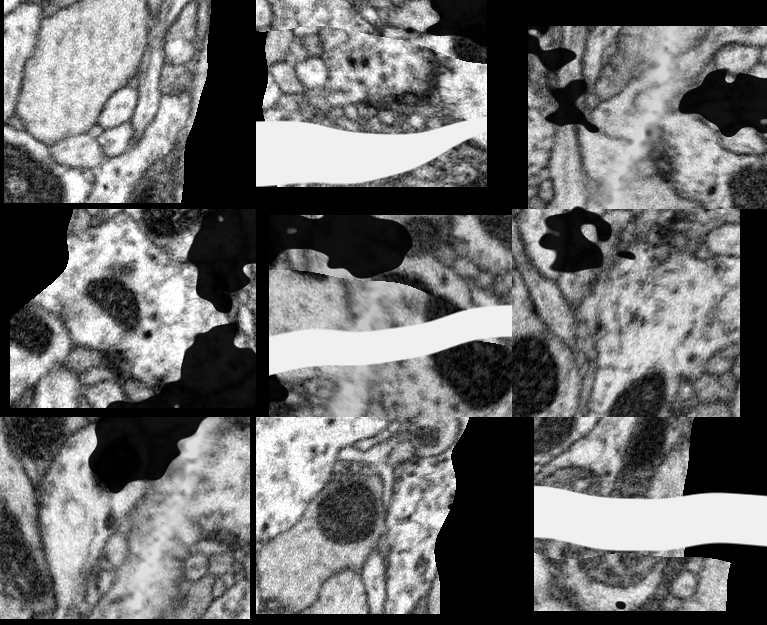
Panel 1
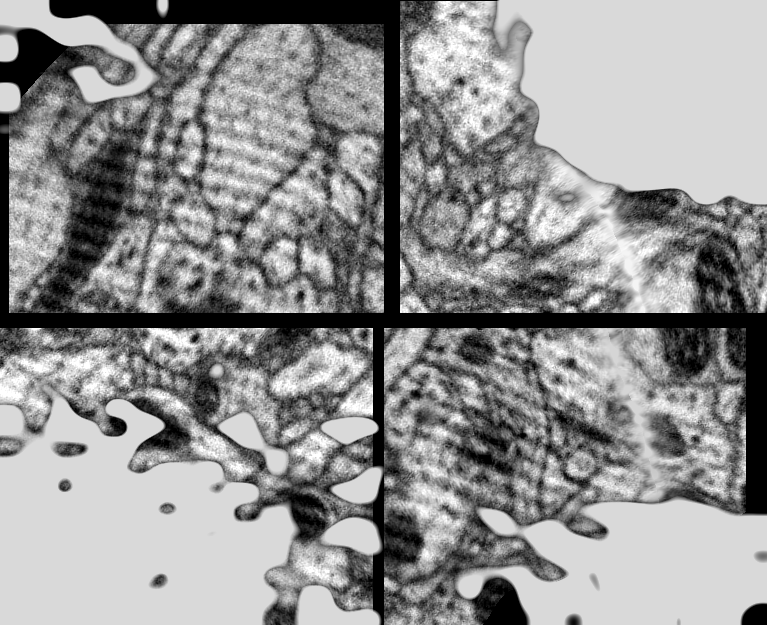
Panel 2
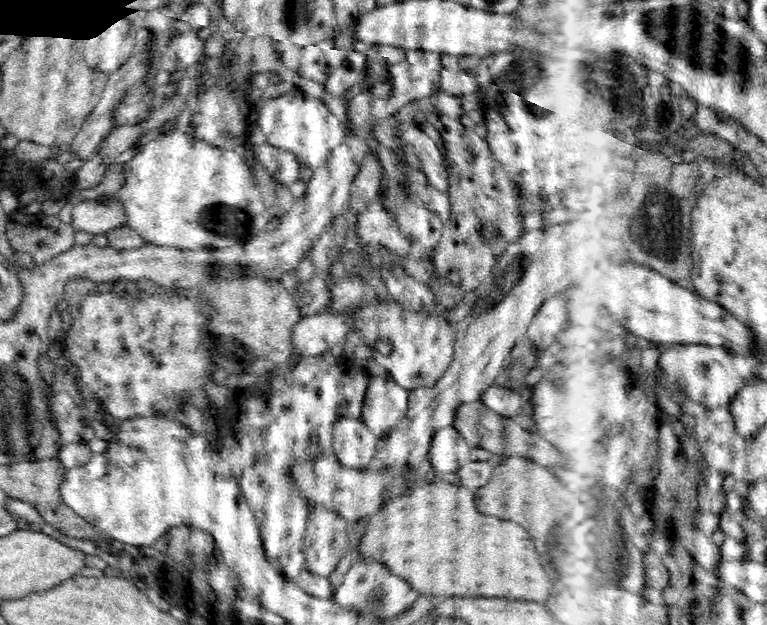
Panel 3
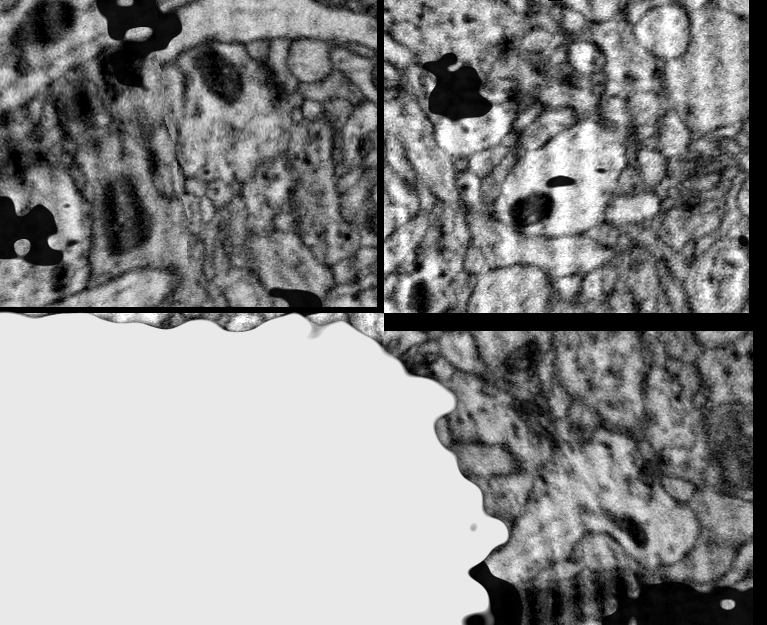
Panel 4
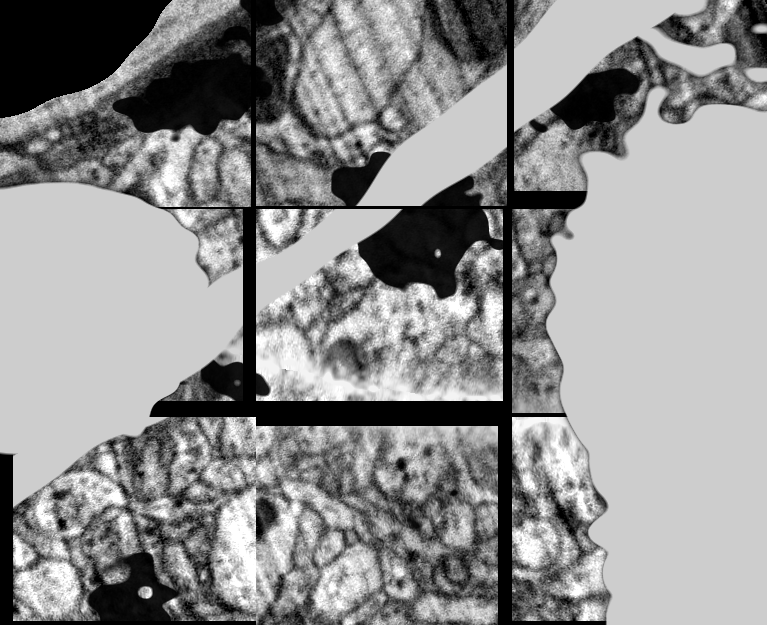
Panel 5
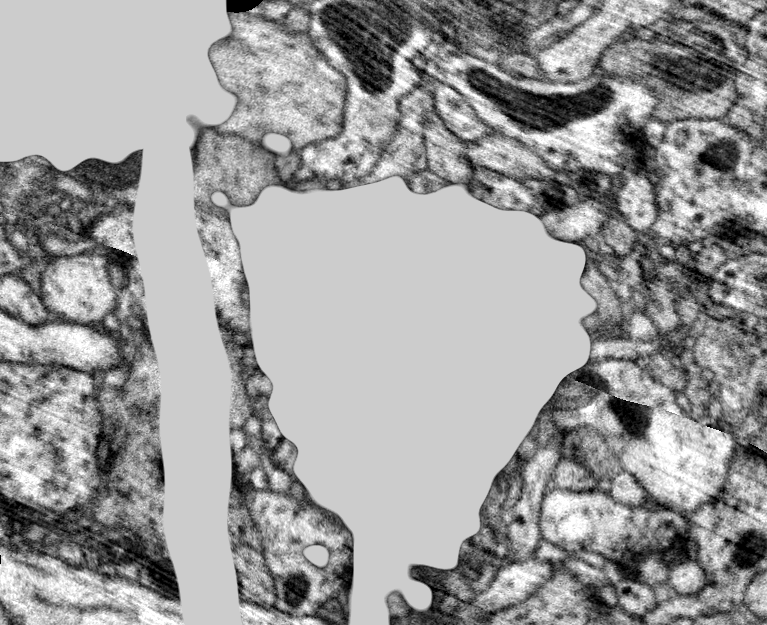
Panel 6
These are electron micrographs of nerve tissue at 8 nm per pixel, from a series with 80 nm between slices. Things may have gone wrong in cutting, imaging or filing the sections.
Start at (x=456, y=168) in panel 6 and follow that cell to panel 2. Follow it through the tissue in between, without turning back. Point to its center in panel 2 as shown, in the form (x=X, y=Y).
(x=194, y=217)

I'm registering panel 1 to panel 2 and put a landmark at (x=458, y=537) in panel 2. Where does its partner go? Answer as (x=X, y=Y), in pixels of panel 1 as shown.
(x=602, y=366)

